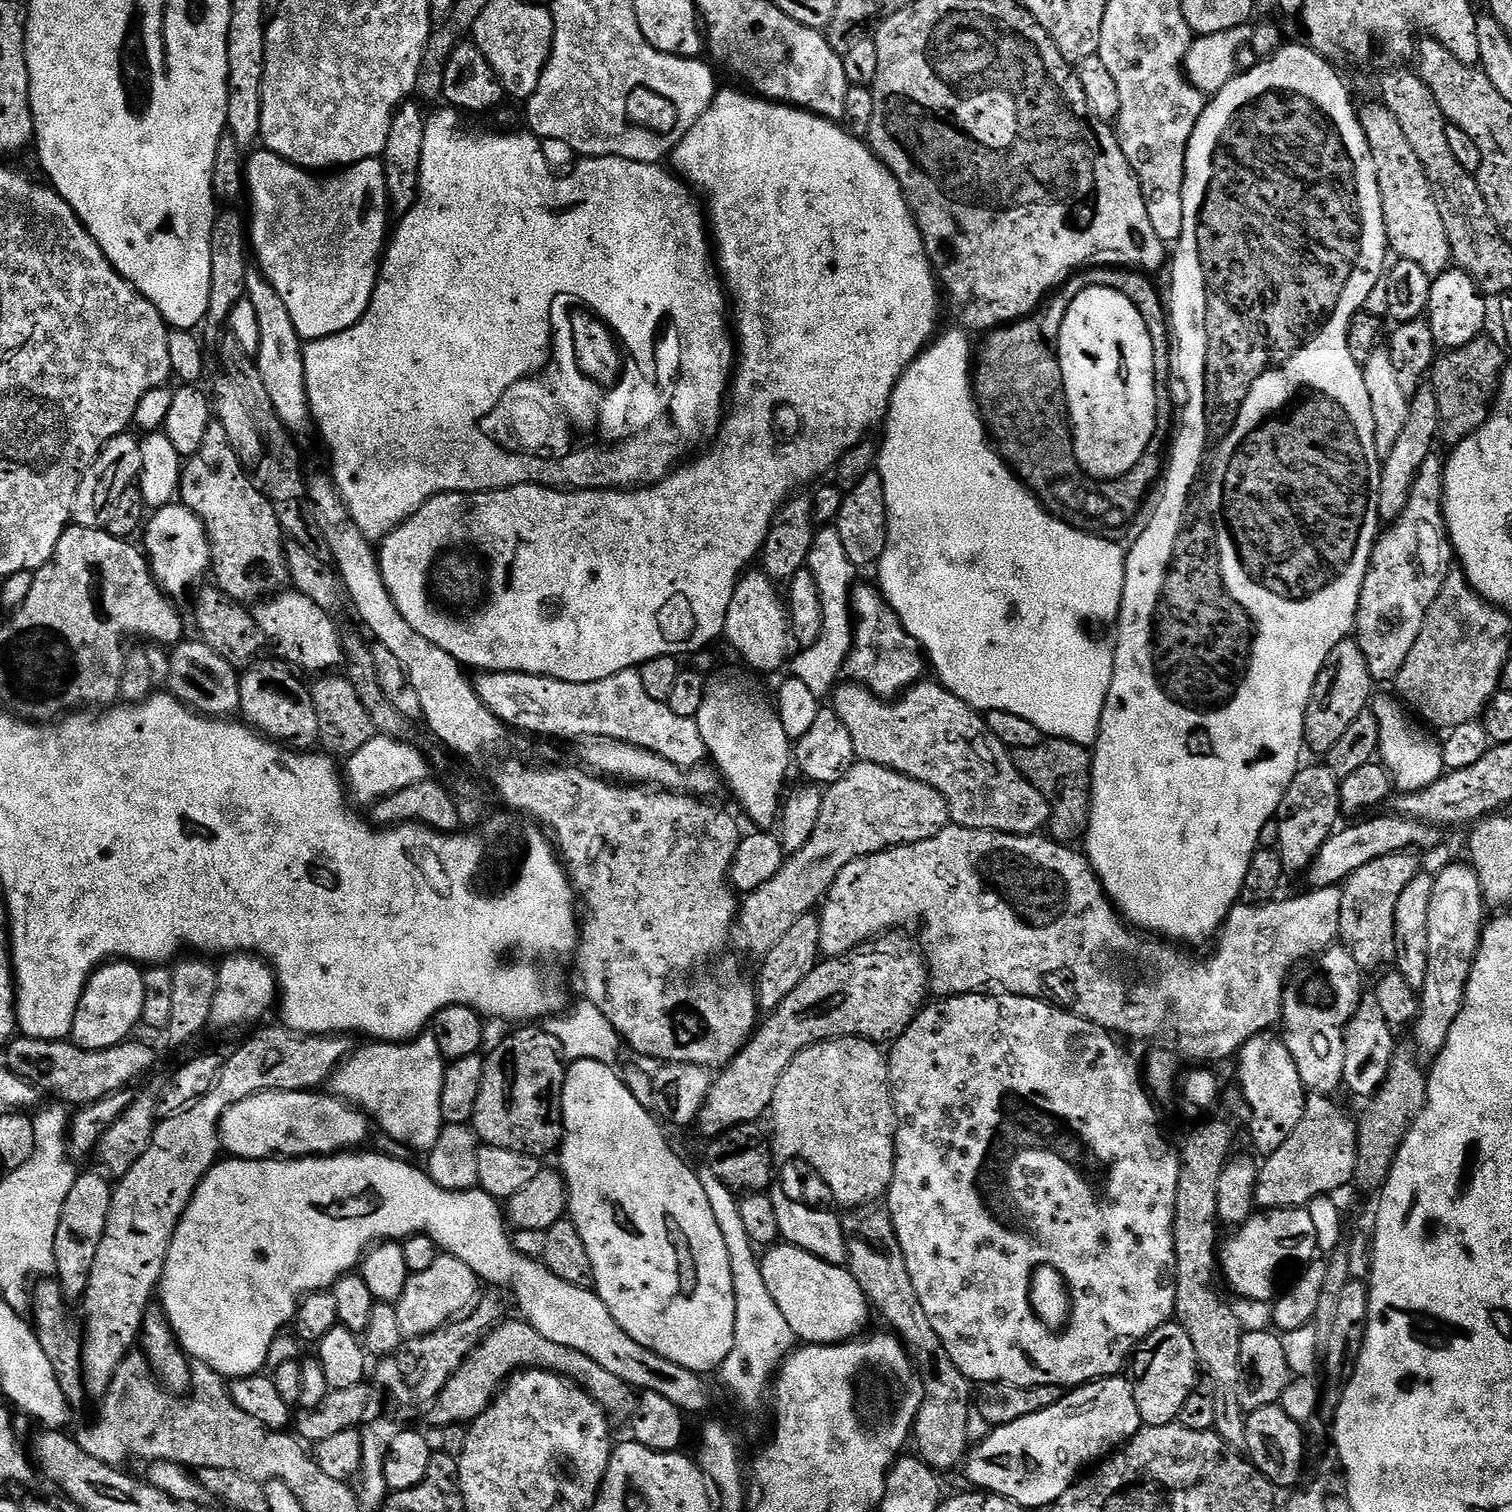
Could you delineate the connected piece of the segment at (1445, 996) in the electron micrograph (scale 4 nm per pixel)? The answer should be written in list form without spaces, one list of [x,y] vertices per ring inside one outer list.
[[[1467,863],[1452,864],[1434,876],[1434,894],[1430,898],[1430,967],[1426,970],[1426,982],[1419,993],[1419,1012],[1414,1021],[1416,1028],[1416,1048],[1414,1052],[1421,1061],[1432,1062],[1446,1046],[1446,1038],[1458,1018],[1464,1005],[1464,992],[1468,988],[1468,979],[1472,973],[1472,964],[1480,950],[1480,938],[1484,935],[1486,905],[1478,874]]]

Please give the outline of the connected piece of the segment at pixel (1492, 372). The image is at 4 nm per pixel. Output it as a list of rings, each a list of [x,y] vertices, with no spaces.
[[[1481,334],[1466,342],[1466,346],[1447,349],[1432,366],[1430,386],[1436,391],[1440,411],[1439,435],[1448,446],[1455,446],[1476,432],[1490,415],[1490,405],[1500,391],[1506,363],[1505,345],[1497,340]]]

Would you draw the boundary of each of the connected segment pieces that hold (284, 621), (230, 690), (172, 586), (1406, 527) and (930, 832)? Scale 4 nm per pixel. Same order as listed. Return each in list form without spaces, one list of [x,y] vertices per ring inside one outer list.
[[[285,590],[255,605],[254,615],[264,631],[265,641],[276,643],[281,657],[293,669],[315,674],[328,674],[345,663],[344,642],[341,629],[336,629],[333,613],[322,610],[318,602],[310,602],[300,592]]]
[[[199,639],[181,642],[170,652],[170,676],[167,687],[171,695],[193,712],[209,718],[232,718],[240,711],[240,678],[237,669],[225,662],[209,644]]]
[[[173,502],[164,508],[155,509],[142,529],[143,536],[142,548],[148,557],[148,567],[167,595],[179,598],[191,584],[199,585],[204,572],[206,576],[209,571],[212,545],[208,543],[208,531],[203,522],[183,504]]]
[[[1431,454],[1423,462],[1414,478],[1409,501],[1396,520],[1389,523],[1379,533],[1376,547],[1372,549],[1372,561],[1368,564],[1368,573],[1362,582],[1360,591],[1360,608],[1356,611],[1354,639],[1366,658],[1373,681],[1395,681],[1398,670],[1406,662],[1414,642],[1424,625],[1430,606],[1438,598],[1454,564],[1452,542],[1448,538],[1448,523],[1444,521],[1444,465],[1436,454]]]
[[[853,764],[846,778],[827,785],[822,814],[818,814],[818,826],[814,826],[810,842],[806,842],[798,854],[787,857],[770,882],[758,886],[758,890],[743,897],[738,908],[738,940],[740,936],[741,942],[752,952],[768,953],[774,946],[778,946],[778,941],[786,935],[790,926],[794,926],[794,922],[798,922],[798,918],[809,915],[823,901],[847,864],[863,856],[873,856],[875,852],[884,852],[888,848],[934,838],[949,823],[948,803],[942,794],[938,794],[938,790],[877,764]]]

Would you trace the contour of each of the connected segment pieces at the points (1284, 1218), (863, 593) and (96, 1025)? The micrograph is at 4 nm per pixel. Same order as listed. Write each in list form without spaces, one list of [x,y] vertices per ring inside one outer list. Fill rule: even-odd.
[[[1307,1207],[1257,1211],[1233,1232],[1219,1249],[1218,1266],[1239,1299],[1273,1303],[1282,1294],[1280,1267],[1292,1263],[1305,1266],[1318,1256],[1318,1234],[1314,1234],[1314,1221]]]
[[[857,583],[852,589],[852,599],[850,609],[854,617],[854,627],[852,630],[852,649],[848,651],[848,656],[844,659],[843,675],[849,681],[858,683],[864,688],[870,689],[873,696],[881,698],[896,698],[908,691],[914,684],[921,683],[920,676],[926,672],[926,657],[916,641],[911,640],[908,631],[902,626],[898,614],[888,605],[883,592],[879,587],[868,584]]]
[[[122,959],[101,964],[84,987],[78,1010],[74,1014],[71,1043],[87,1052],[101,1052],[123,1044],[142,1024],[142,1001],[146,995],[143,971]]]

